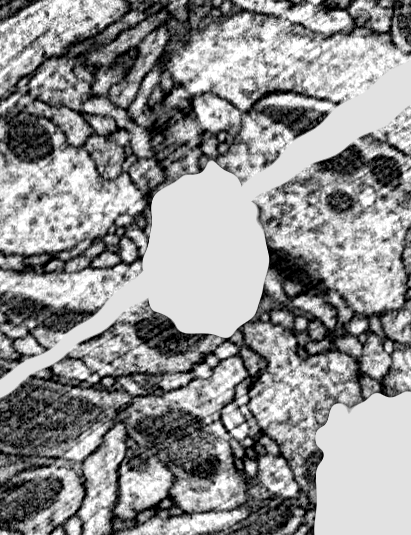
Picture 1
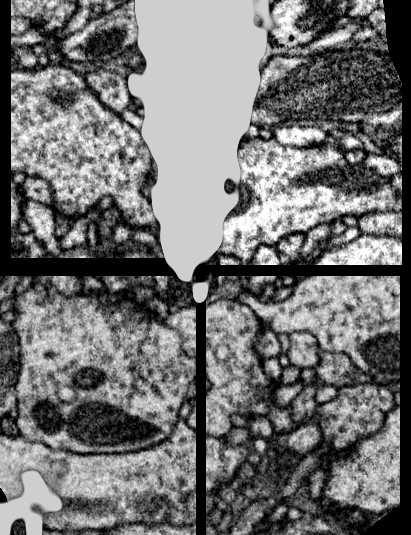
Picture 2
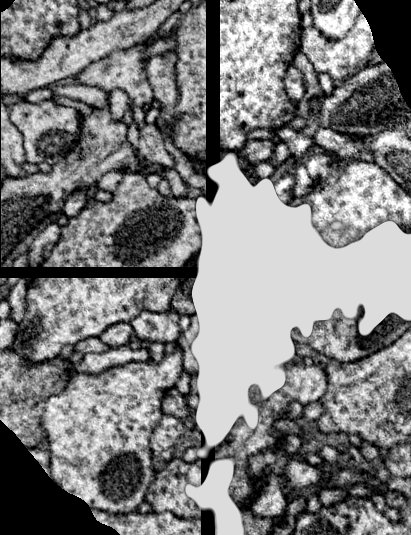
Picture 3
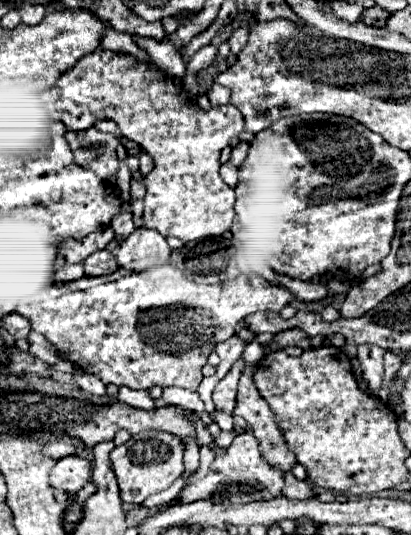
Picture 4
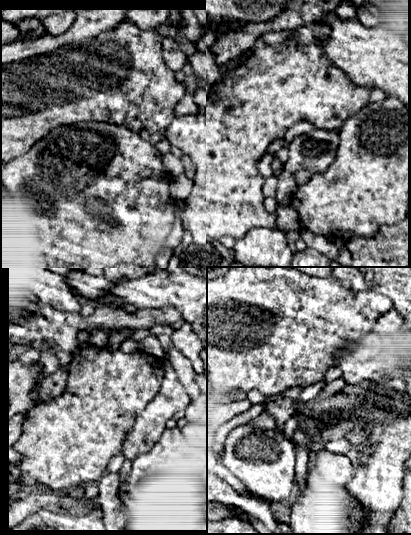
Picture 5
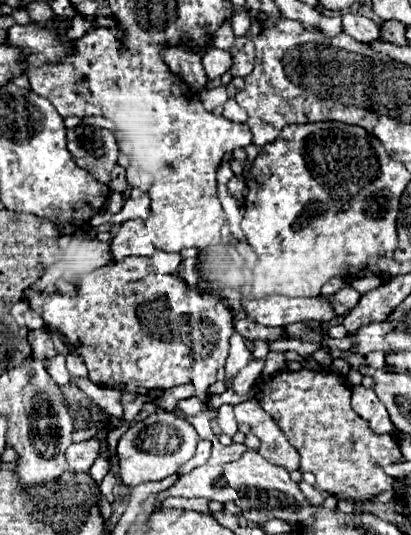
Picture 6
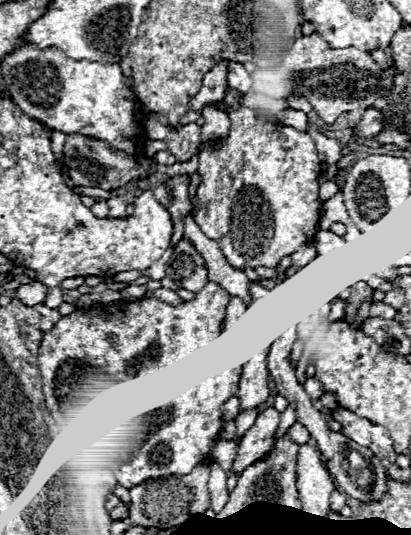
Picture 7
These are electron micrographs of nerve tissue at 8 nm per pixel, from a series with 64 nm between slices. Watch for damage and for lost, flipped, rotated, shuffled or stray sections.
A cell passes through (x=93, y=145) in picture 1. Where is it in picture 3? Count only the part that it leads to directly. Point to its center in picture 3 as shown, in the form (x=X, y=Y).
(x=172, y=401)

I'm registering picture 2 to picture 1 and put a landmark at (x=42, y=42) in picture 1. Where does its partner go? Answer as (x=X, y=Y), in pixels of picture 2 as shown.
(x=387, y=442)

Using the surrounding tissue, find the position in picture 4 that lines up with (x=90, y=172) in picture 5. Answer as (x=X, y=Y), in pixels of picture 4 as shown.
(x=321, y=162)

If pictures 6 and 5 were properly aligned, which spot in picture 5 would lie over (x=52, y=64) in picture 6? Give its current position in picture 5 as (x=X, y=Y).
(x=352, y=73)

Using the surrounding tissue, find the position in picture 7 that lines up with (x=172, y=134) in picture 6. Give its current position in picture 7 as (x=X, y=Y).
(x=52, y=237)

